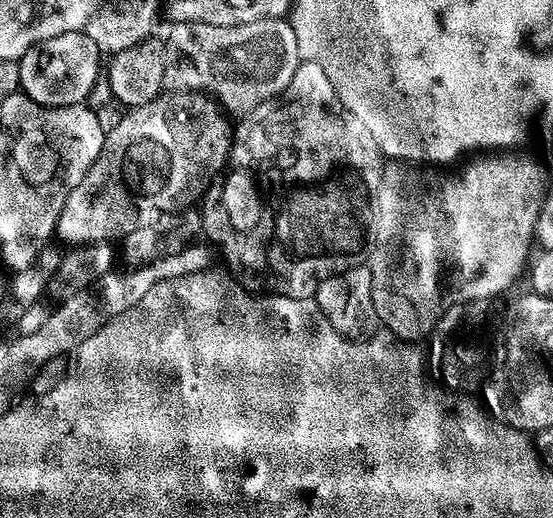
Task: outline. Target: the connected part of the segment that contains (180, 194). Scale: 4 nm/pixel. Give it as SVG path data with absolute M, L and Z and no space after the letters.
M191 92L160 94L154 100L124 111L117 126L103 137L101 154L89 166L85 178L65 198L61 218L55 231L67 246L90 246L119 242L150 224L158 224L165 216L182 213L200 199L212 180L222 173L231 152L233 128L210 97Z

